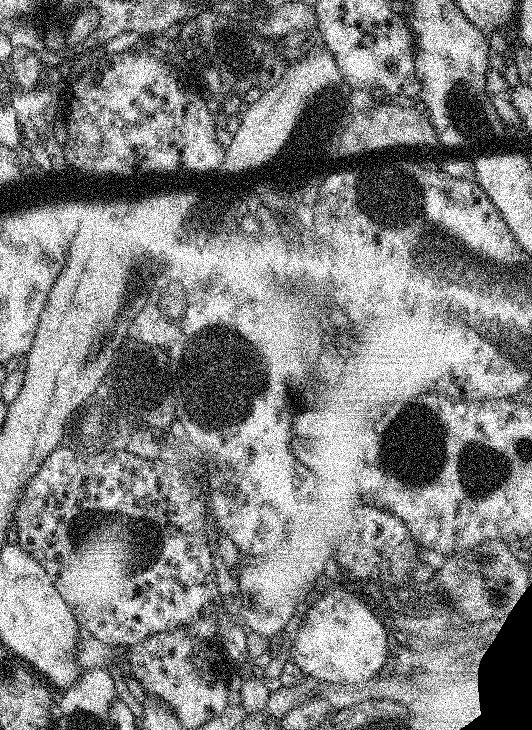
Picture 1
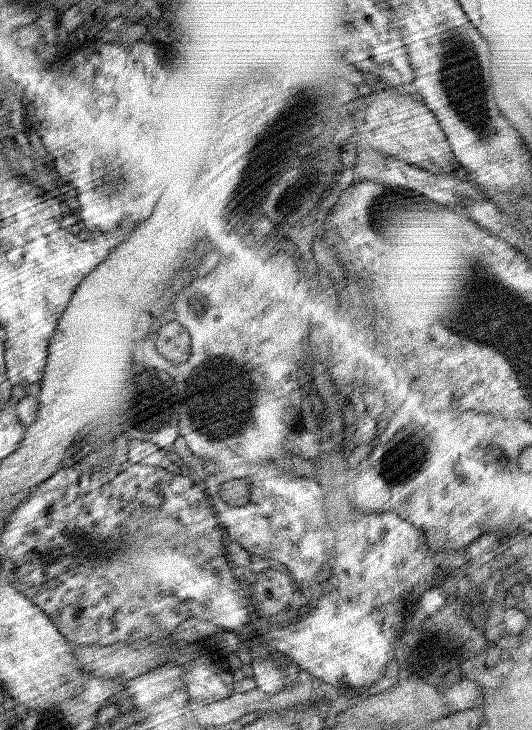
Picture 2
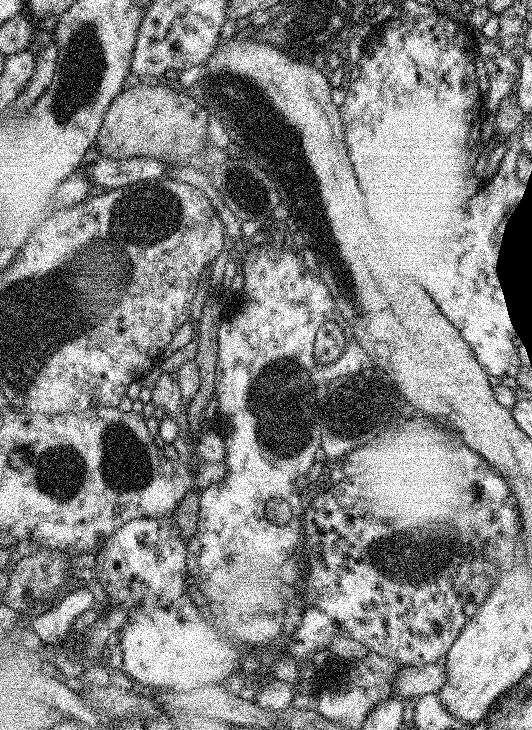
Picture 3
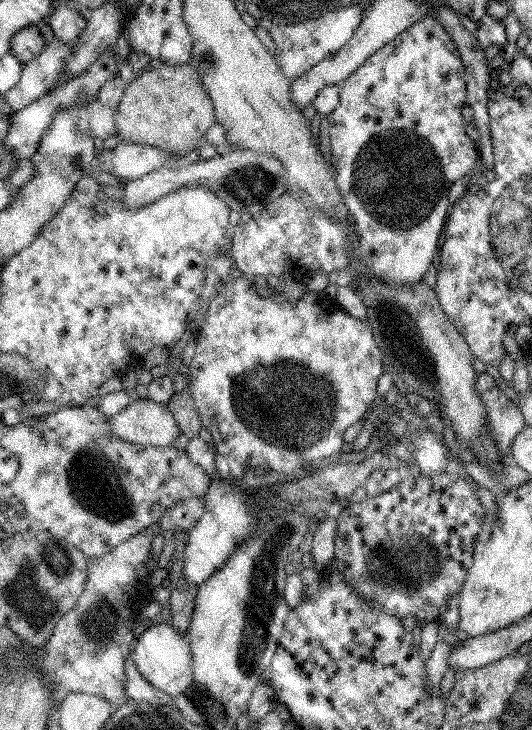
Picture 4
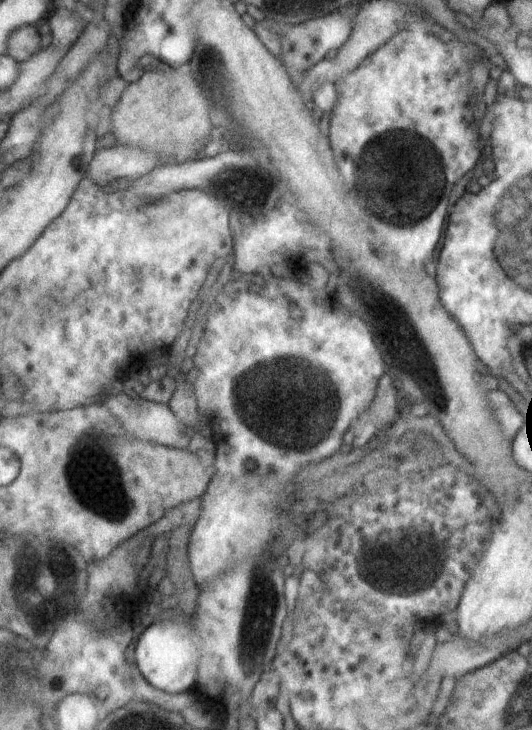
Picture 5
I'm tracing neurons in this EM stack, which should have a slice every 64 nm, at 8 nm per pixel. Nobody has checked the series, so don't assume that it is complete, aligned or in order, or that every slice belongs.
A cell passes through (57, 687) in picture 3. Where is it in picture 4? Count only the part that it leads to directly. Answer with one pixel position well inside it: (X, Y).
(80, 717)

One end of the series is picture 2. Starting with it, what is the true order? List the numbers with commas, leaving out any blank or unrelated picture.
2, 3, 1, 5, 4

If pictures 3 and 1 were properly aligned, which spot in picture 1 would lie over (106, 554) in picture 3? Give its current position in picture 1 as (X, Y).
(421, 550)

